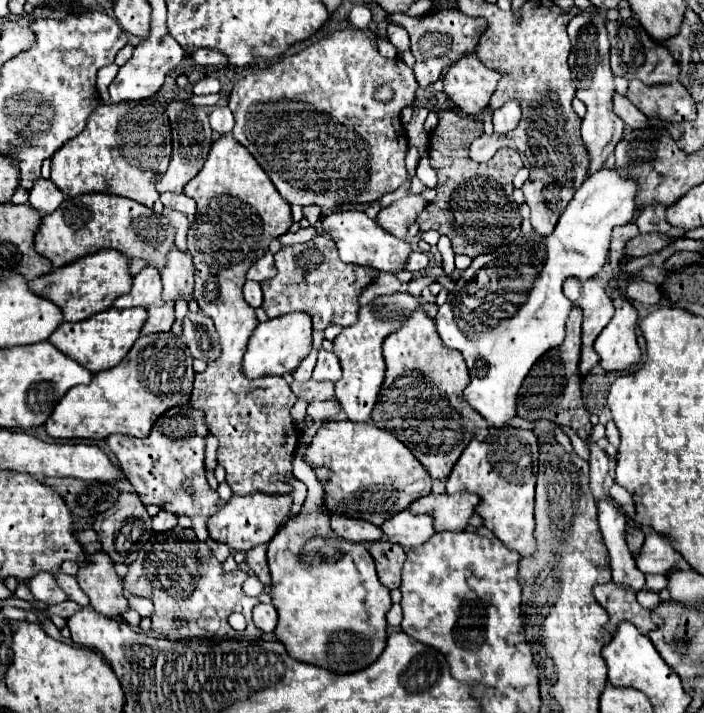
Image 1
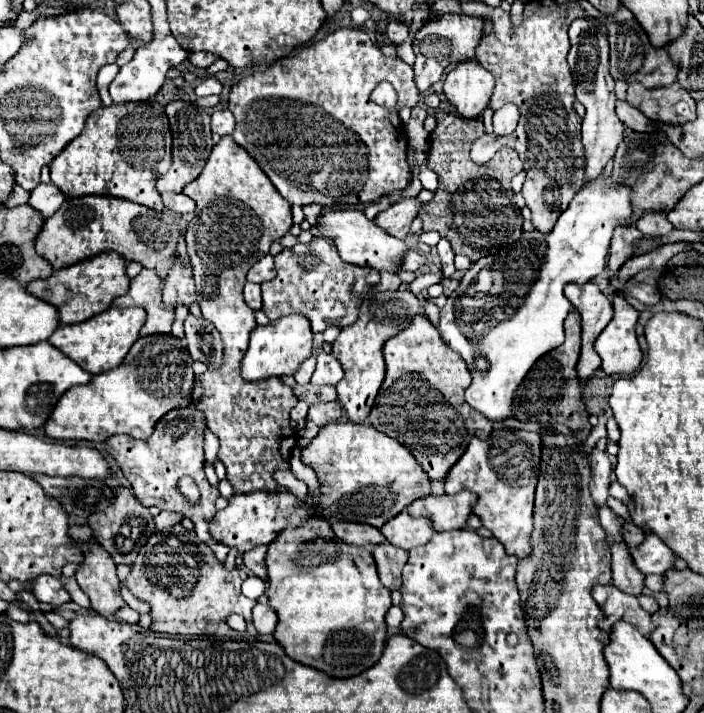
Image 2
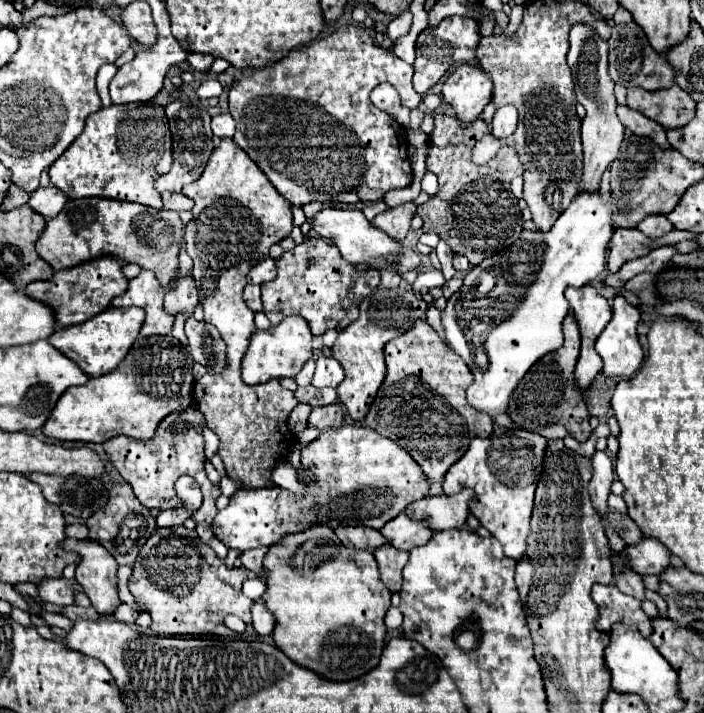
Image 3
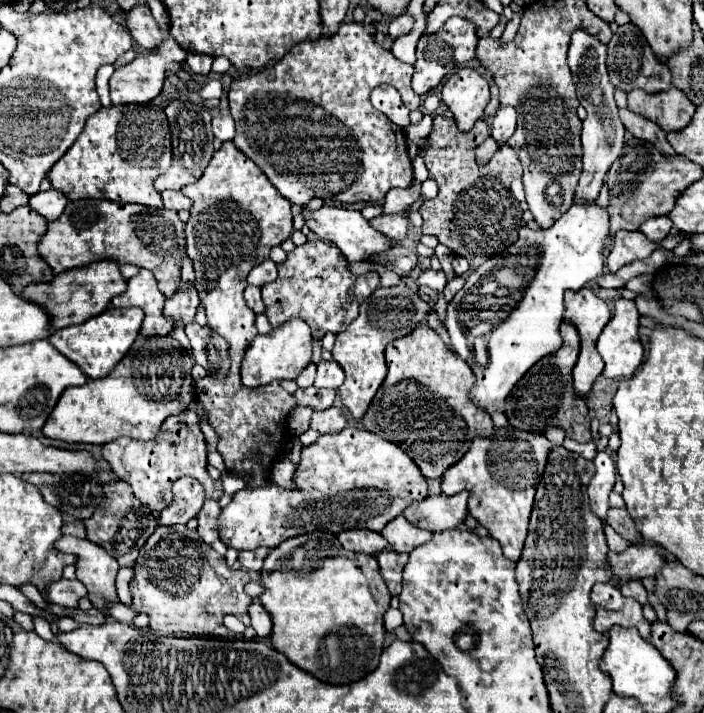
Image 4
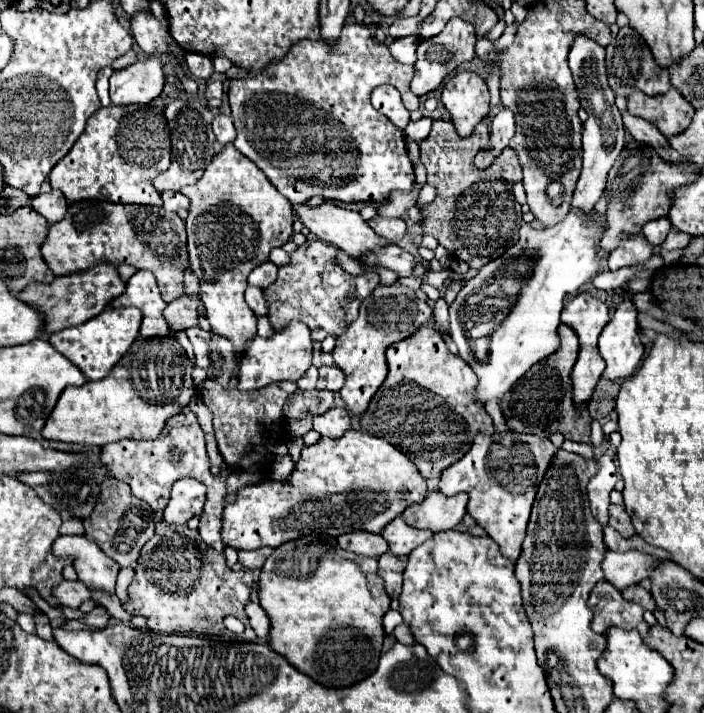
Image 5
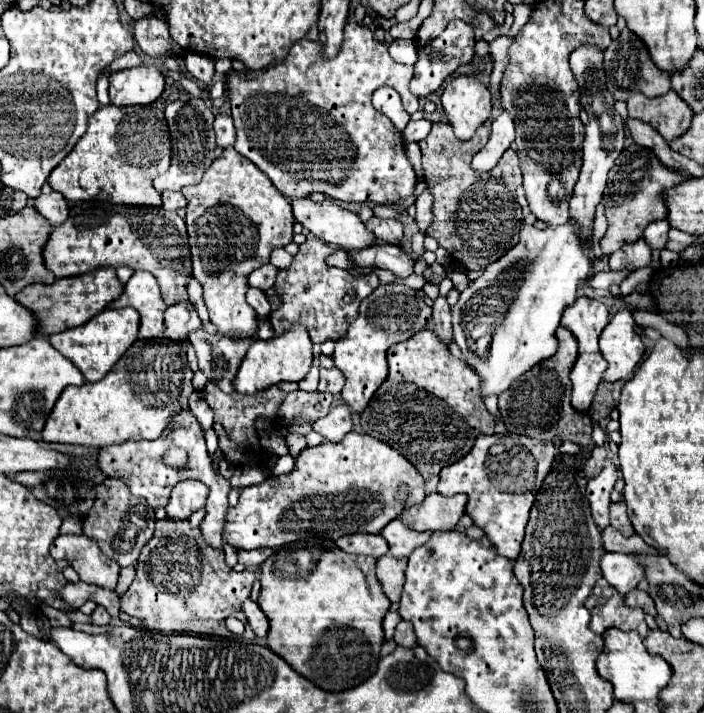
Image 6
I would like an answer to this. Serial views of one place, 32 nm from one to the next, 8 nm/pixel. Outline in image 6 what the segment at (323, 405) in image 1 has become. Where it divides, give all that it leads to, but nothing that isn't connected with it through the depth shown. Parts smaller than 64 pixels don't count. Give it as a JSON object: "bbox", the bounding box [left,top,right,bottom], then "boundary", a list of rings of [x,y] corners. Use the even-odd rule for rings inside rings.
{"bbox":[314,404,352,442],"boundary":[[[346,404],[330,408],[324,420],[316,420],[314,430],[330,442],[340,442],[348,432],[352,432],[352,410]]]}

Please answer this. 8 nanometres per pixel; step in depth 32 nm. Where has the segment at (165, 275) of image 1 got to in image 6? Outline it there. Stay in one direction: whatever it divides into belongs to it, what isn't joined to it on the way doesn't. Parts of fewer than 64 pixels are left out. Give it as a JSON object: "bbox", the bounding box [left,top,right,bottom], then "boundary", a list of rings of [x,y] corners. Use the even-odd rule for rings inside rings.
{"bbox":[164,302,202,342],"boundary":[[[180,302],[166,310],[164,326],[166,326],[166,330],[164,330],[166,338],[170,338],[174,342],[182,342],[182,340],[188,340],[188,332],[198,330],[202,326],[202,322],[194,310],[194,304]]]}

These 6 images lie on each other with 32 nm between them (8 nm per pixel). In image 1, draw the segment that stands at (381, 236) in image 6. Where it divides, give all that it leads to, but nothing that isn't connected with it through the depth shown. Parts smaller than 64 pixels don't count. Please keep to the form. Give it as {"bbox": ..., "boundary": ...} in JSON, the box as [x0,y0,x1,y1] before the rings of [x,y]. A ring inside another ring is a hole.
{"bbox":[376,196,426,238],"boundary":[[[406,196],[398,202],[392,202],[388,208],[380,210],[376,216],[376,224],[380,224],[386,232],[390,232],[396,238],[404,238],[410,224],[416,220],[418,212],[426,208],[426,200],[422,196]]]}

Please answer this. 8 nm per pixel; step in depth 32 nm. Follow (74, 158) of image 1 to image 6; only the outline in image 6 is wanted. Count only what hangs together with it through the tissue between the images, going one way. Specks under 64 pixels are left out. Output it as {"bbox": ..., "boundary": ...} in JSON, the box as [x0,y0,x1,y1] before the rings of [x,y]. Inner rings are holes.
{"bbox":[48,106,170,206],"boundary":[[[102,106],[88,122],[86,134],[78,140],[74,150],[52,170],[48,184],[60,192],[68,202],[102,200],[128,206],[162,206],[160,194],[154,190],[152,180],[170,166],[170,134],[162,112],[154,106]]]}

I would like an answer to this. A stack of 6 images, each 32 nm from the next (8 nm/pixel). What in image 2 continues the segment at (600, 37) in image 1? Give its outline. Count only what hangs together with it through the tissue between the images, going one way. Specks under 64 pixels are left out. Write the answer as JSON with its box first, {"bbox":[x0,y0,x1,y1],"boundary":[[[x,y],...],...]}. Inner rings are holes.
{"bbox":[568,18,624,184],"boundary":[[[580,18],[574,20],[568,34],[570,34],[570,52],[568,52],[568,64],[572,70],[572,78],[576,84],[576,100],[584,104],[586,116],[582,120],[582,144],[584,144],[584,156],[586,156],[586,184],[588,180],[594,180],[600,176],[604,166],[610,158],[614,158],[618,144],[624,138],[624,124],[614,112],[616,96],[614,96],[614,80],[608,72],[608,38],[598,30],[596,18]]]}

